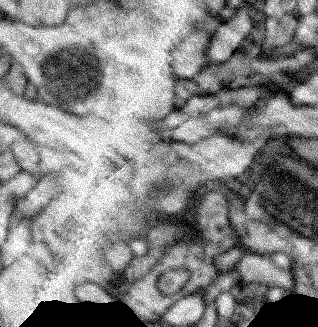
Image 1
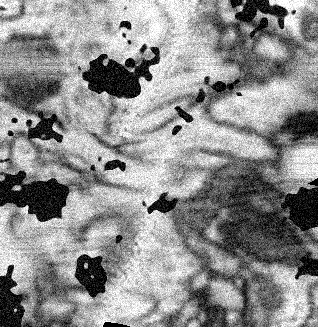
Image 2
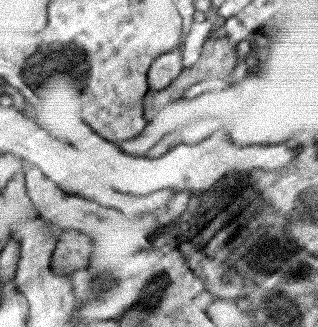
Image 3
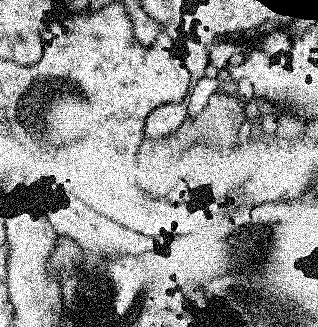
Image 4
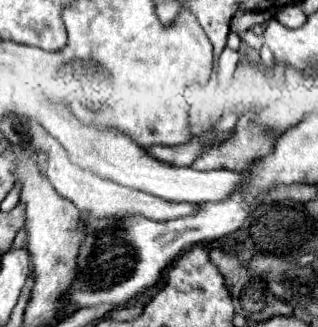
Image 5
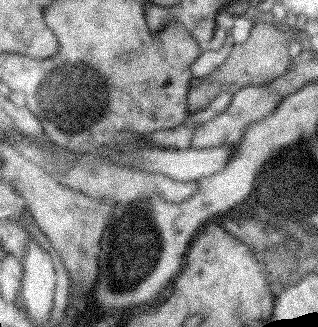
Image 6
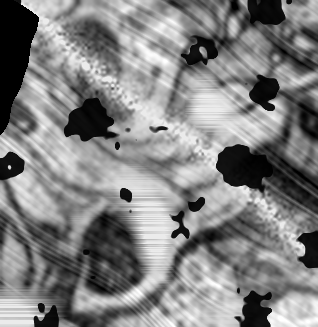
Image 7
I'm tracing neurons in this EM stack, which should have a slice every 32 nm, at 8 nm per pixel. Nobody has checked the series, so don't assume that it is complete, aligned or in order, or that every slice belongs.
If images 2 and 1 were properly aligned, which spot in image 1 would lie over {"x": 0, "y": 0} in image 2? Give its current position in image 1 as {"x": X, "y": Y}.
{"x": 42, "y": 8}

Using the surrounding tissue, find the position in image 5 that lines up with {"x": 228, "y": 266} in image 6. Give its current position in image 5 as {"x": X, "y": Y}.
{"x": 205, "y": 294}

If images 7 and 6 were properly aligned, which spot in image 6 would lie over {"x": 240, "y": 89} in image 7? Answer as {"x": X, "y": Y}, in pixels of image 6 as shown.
{"x": 261, "y": 90}

